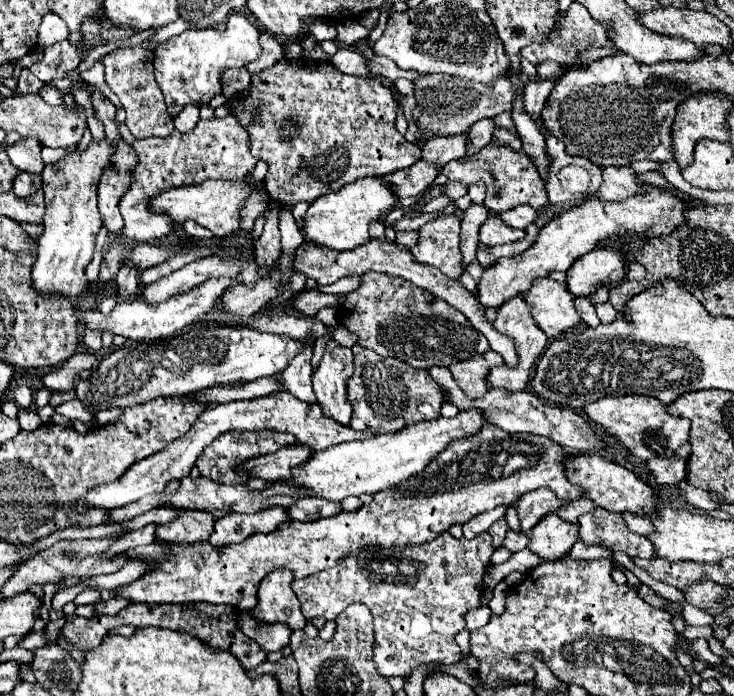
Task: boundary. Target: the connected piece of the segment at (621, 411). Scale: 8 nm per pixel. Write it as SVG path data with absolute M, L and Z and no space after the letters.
M605 396L597 402L585 404L585 412L591 422L603 426L611 436L615 436L627 450L631 450L641 460L669 458L675 450L689 438L691 422L683 416L669 416L667 406L653 396Z

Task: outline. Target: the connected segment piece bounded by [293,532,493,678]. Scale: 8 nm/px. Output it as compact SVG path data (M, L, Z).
M443 532L429 544L421 544L415 548L415 554L409 554L409 548L397 550L395 558L407 558L417 566L415 576L409 578L409 582L389 582L385 578L373 578L371 572L371 558L367 558L367 552L361 556L349 556L341 560L337 566L321 570L309 578L295 580L293 582L293 592L297 594L301 602L301 612L307 620L315 616L323 616L325 620L333 620L339 616L339 612L345 610L345 606L361 602L369 606L373 618L375 618L375 662L377 670L381 676L391 678L391 676L407 676L413 668L421 664L431 664L431 662L441 662L441 664L457 664L461 660L461 648L455 642L455 634L465 628L465 614L473 608L481 606L481 596L483 596L483 574L489 566L493 546L491 546L491 536L487 532L481 532L475 536L475 554L469 552L469 540L457 540L449 532Z

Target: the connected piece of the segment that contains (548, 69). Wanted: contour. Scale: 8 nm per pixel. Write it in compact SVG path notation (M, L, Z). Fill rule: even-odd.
M546 60L536 64L537 73L539 76L545 76L545 78L551 78L551 80L559 80L561 74L565 74L565 70L561 68L557 62Z

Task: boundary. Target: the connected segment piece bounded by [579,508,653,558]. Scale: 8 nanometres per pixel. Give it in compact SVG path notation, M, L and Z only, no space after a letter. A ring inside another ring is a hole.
M595 508L593 512L579 516L579 538L585 544L627 552L631 558L653 558L653 544L647 538L631 532L621 514L609 510Z

